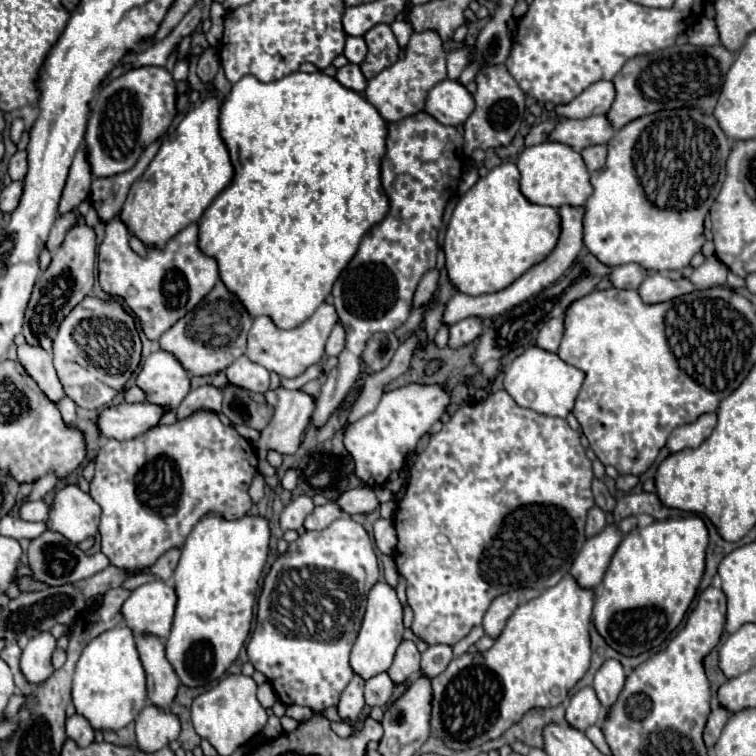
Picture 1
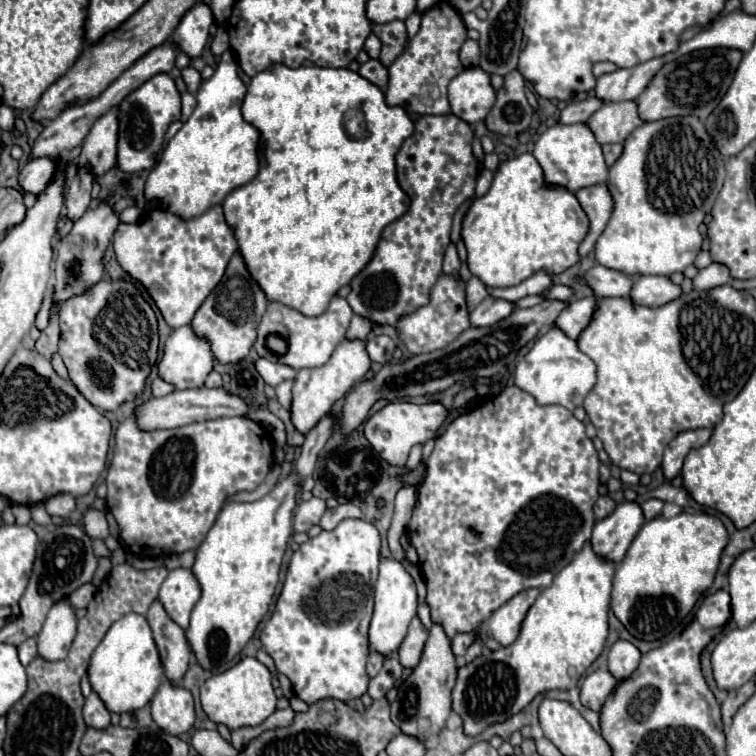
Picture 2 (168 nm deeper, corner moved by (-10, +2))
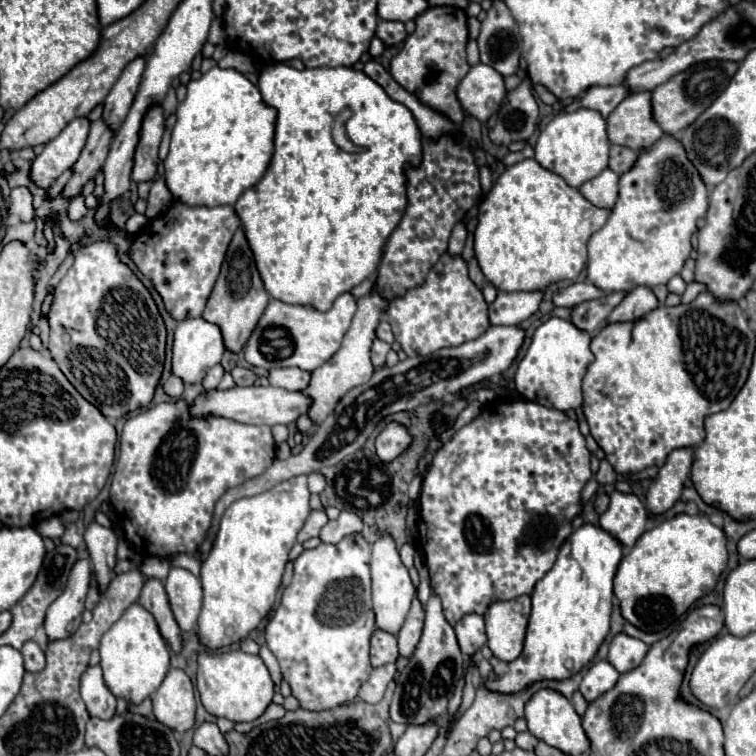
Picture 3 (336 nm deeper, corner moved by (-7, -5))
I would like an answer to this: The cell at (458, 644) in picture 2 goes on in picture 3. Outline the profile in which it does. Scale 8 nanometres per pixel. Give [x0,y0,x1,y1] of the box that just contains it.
[455,613,487,655]

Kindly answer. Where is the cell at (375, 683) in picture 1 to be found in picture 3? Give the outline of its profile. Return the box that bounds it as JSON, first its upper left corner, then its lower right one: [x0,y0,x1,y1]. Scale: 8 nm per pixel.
[359,665,395,703]

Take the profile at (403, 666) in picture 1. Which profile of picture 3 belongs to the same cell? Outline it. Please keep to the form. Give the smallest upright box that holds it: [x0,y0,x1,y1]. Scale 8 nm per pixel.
[397,597,425,657]

